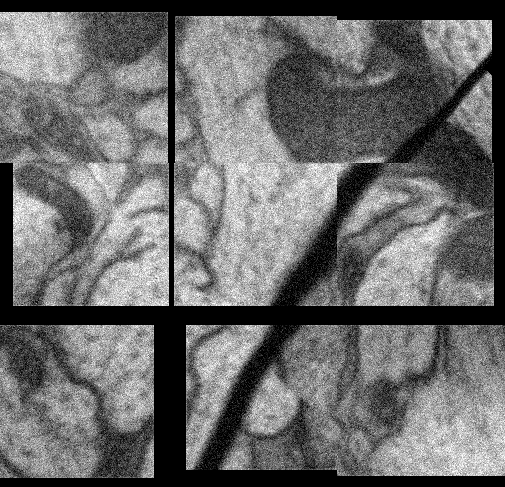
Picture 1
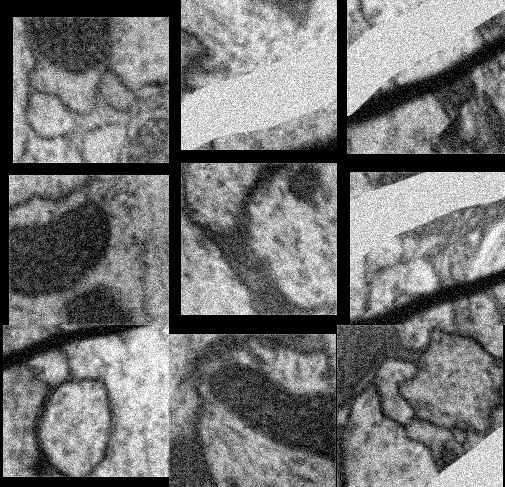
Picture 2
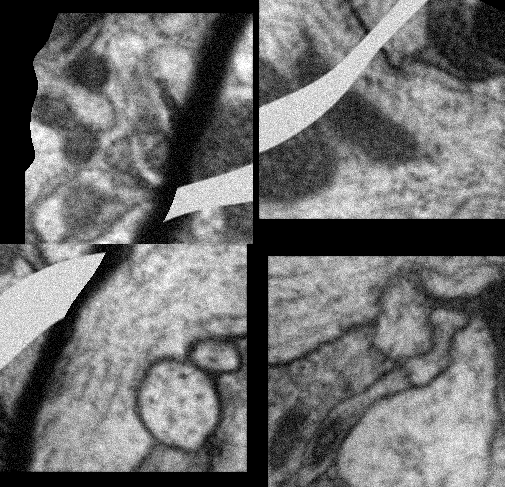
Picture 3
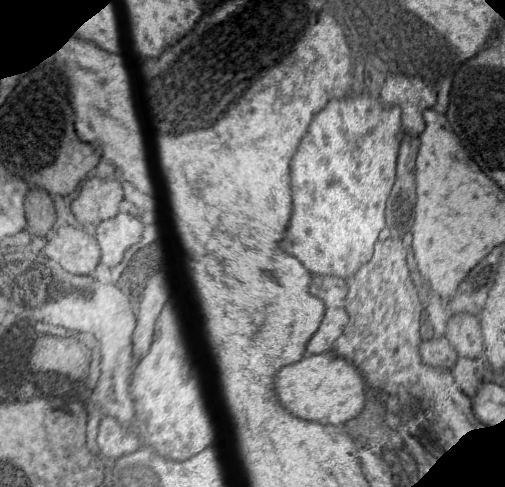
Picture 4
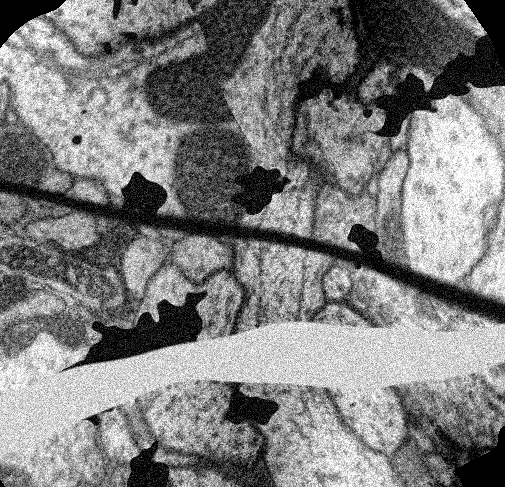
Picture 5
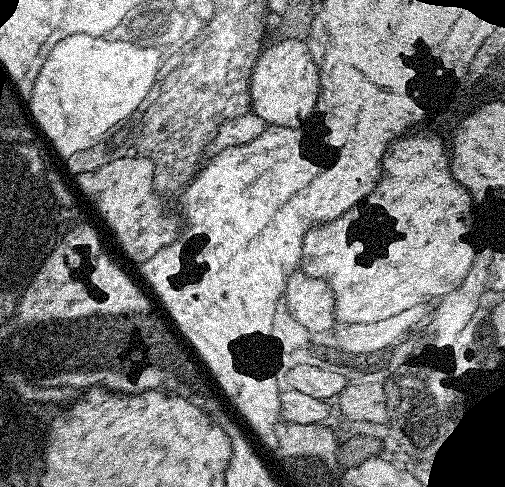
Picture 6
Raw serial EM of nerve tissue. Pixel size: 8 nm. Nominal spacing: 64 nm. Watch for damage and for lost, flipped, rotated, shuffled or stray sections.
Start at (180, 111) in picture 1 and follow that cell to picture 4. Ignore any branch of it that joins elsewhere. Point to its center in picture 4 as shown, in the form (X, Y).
(99, 200)

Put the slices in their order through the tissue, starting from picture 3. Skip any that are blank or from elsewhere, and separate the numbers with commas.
3, 5, 2, 6, 1, 4

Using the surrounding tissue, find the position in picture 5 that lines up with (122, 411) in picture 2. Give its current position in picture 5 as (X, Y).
(324, 411)

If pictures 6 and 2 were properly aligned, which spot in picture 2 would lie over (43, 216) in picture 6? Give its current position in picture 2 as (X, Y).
(377, 342)

